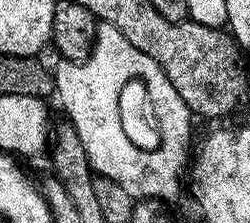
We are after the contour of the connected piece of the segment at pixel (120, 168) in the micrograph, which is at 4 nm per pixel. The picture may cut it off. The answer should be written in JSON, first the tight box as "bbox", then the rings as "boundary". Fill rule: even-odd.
{"bbox":[53,22,183,201],"boundary":[[[102,22],[97,24],[95,45],[87,61],[72,63],[61,59],[58,64],[53,71],[55,95],[61,98],[62,109],[69,114],[66,115],[68,122],[79,133],[79,141],[83,141],[83,149],[87,149],[94,172],[111,181],[119,181],[119,185],[123,185],[123,189],[127,189],[127,193],[131,193],[137,201],[177,199],[183,187],[175,187],[175,171],[153,169],[153,173],[135,173],[135,167],[141,169],[147,161],[155,163],[157,155],[141,155],[138,145],[131,145],[130,139],[125,138],[121,129],[123,121],[119,119],[121,108],[135,81],[143,81],[147,89],[154,93],[166,86],[165,75],[159,65],[155,65],[147,53],[139,53],[139,49],[135,49],[135,45],[131,45],[131,41],[127,41],[119,29]],[[155,173],[159,173],[159,177],[155,177]]]}

